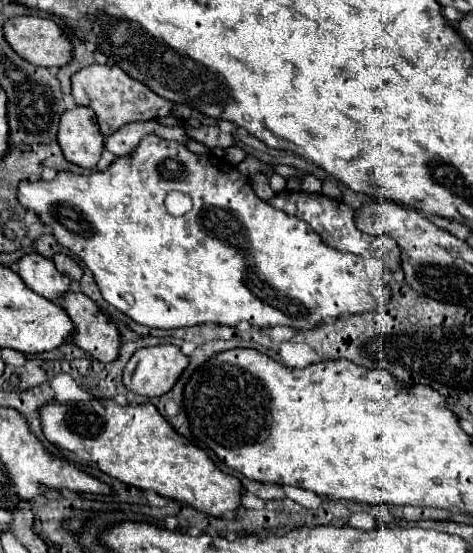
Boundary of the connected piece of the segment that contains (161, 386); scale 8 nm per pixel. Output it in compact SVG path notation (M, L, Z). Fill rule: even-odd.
M176 345L138 349L124 367L122 383L138 395L160 397L170 391L186 365L188 357Z

